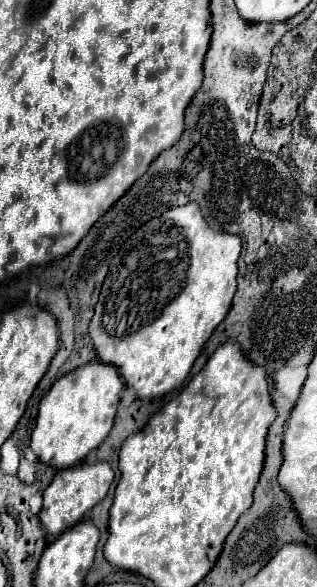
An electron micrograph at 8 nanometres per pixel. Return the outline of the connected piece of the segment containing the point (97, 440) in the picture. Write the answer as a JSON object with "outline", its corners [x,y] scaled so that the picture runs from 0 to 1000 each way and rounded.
{"outline":[[[278,617],[202,637],[132,678],[95,763],[126,787],[196,801],[246,790],[278,770],[303,767],[353,733],[379,664],[391,661],[379,634],[328,617]]]}

